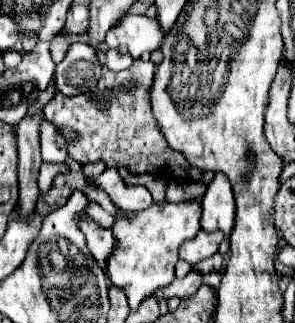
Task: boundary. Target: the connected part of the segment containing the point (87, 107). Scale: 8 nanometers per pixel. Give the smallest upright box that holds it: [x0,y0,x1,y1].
[43,59,179,173]

